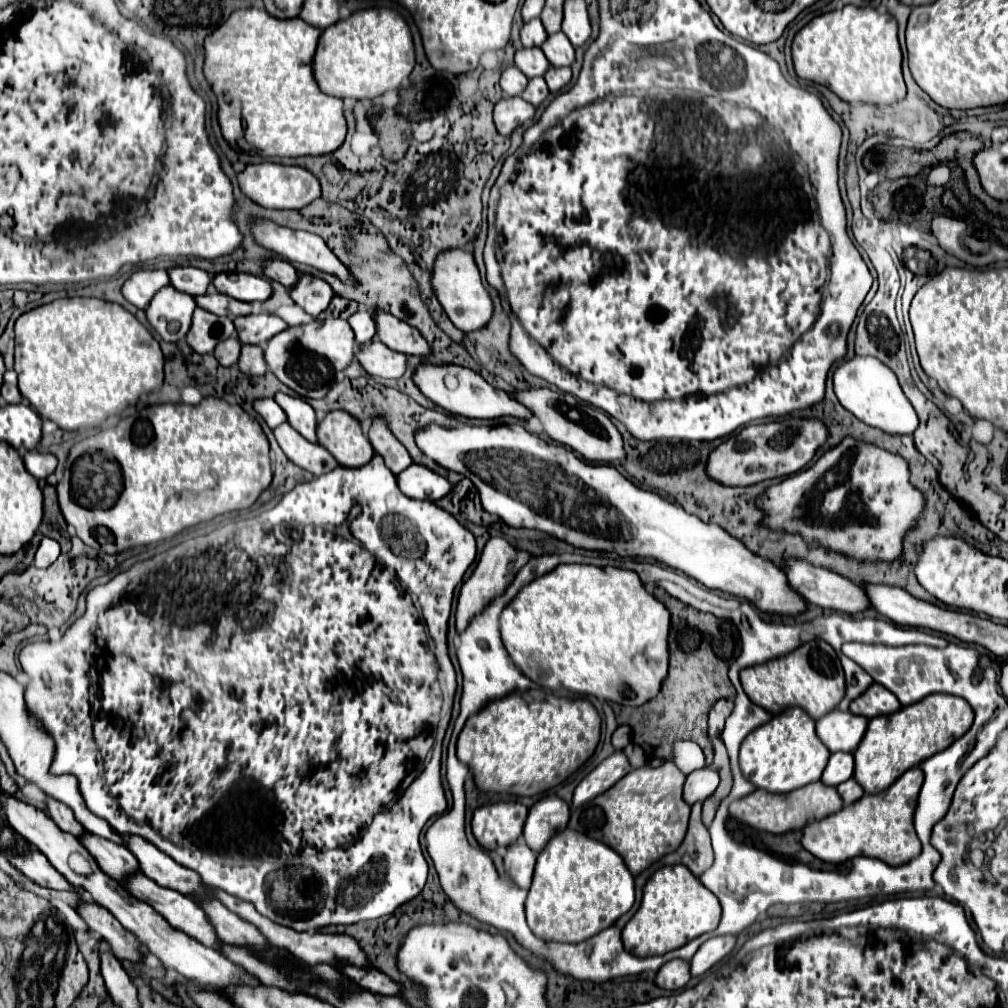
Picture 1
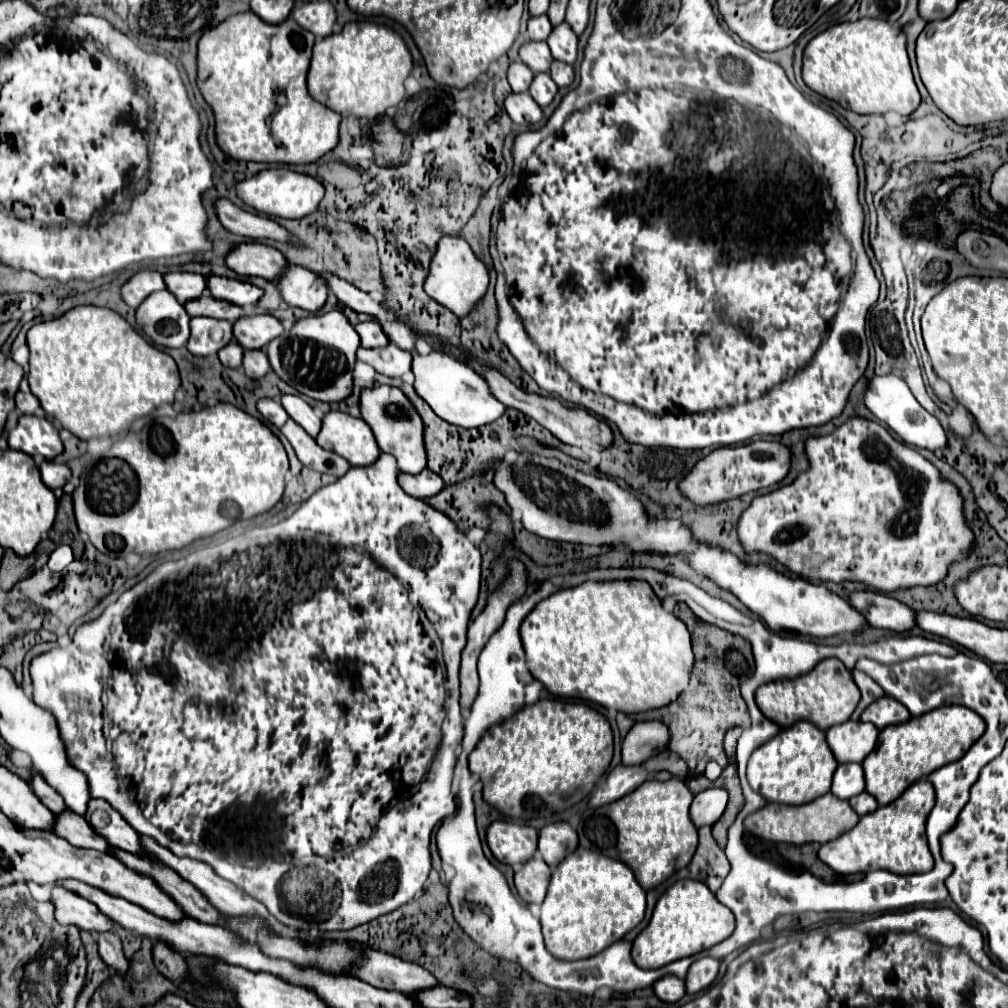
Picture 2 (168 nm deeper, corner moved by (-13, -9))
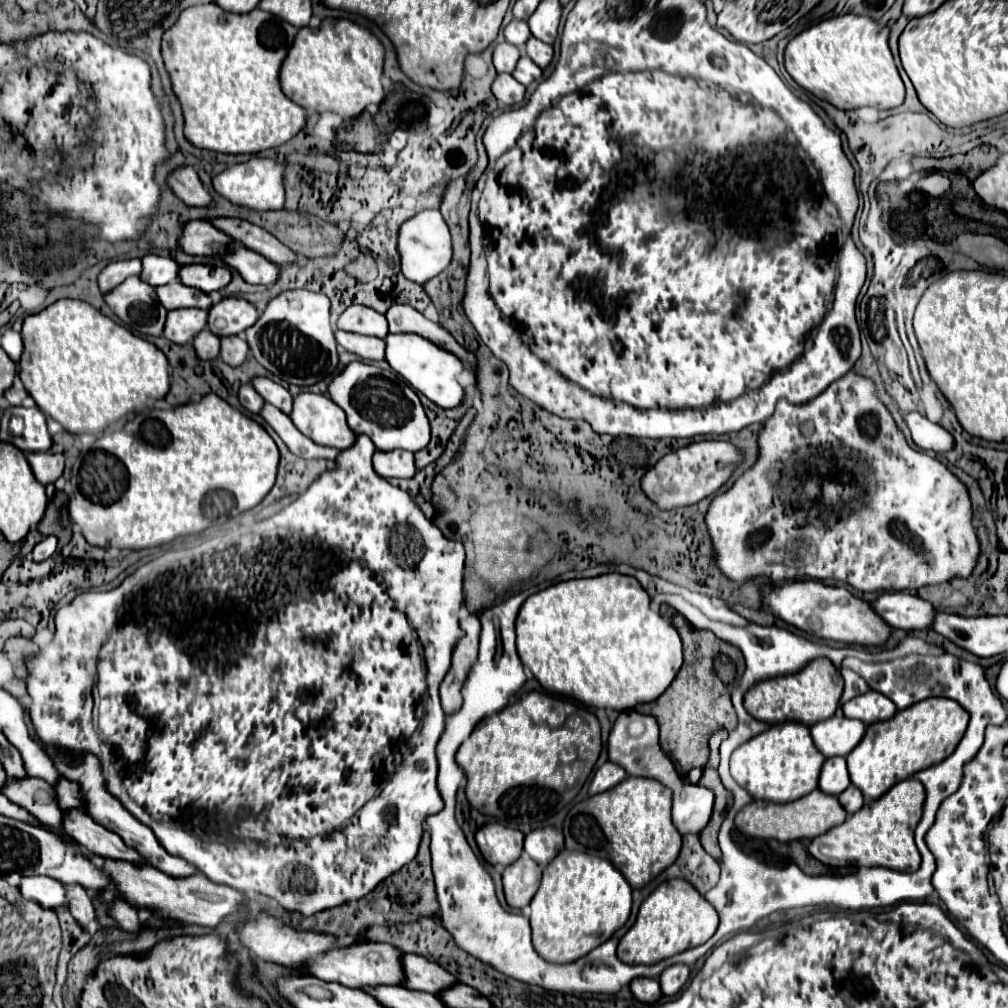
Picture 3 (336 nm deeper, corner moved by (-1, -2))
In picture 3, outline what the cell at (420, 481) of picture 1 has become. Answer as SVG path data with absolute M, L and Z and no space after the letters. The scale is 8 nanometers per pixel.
M376 451L374 469L384 479L412 479L416 475L414 453L410 451Z

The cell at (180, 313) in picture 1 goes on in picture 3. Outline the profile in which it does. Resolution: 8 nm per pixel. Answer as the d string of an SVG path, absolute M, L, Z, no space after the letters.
M128 277L104 299L130 331L152 337L162 335L168 311L160 305L156 289L140 281L140 277Z

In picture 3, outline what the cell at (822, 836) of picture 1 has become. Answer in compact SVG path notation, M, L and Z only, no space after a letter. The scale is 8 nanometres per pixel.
M916 777L904 779L880 799L870 801L854 815L848 815L844 823L832 827L824 835L814 837L808 851L812 857L830 867L888 867L912 873L920 867L920 853L914 843L914 829L922 817L924 797L924 785Z

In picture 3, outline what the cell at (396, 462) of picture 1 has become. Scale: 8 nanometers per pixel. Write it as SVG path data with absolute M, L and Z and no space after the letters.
M360 361L350 363L328 387L330 399L344 409L356 435L368 435L378 451L420 451L430 441L430 425L416 391L396 371L386 371Z

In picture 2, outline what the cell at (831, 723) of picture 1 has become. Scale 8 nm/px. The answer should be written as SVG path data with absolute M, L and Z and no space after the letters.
M848 720L826 732L828 746L840 764L862 762L876 748L878 728L874 724Z

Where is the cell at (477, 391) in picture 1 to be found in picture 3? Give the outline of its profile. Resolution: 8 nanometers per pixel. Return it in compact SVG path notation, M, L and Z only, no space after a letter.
M390 333L386 337L386 361L416 391L426 395L440 409L454 409L454 407L460 407L464 403L466 391L458 383L458 375L464 369L462 361L456 355L452 355L450 351L434 345L432 341L428 341L420 335L412 335L412 333L400 333L400 335Z

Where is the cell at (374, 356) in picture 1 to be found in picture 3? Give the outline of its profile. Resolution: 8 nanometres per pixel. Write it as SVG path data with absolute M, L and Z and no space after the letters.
M336 329L336 341L350 353L356 353L364 361L384 361L384 339L364 337Z

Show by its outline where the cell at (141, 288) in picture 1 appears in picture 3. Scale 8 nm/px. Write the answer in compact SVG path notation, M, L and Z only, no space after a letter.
M126 259L126 261L112 261L98 277L98 285L102 293L110 293L116 285L120 285L124 279L132 275L142 273L142 263L140 259Z

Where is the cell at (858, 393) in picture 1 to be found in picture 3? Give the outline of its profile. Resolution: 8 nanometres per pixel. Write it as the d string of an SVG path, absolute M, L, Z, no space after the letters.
M910 411L910 413L902 413L908 429L910 429L910 435L912 435L912 441L924 449L924 451L936 451L936 453L946 453L954 447L954 439L952 435L942 429L938 423L932 423L928 421L922 413L918 411Z

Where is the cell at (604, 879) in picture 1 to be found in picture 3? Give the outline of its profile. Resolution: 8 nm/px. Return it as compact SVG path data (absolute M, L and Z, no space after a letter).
M562 849L544 869L540 889L530 903L532 945L550 963L570 963L608 941L628 921L630 907L632 889L608 859Z

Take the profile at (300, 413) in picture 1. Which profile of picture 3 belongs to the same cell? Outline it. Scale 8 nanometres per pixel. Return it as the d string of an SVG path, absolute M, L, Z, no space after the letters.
M256 377L252 381L252 385L264 397L266 403L272 403L274 407L278 407L280 411L290 415L294 399L292 399L292 395L282 385L278 385L278 383L274 383L272 379L266 379L266 377Z

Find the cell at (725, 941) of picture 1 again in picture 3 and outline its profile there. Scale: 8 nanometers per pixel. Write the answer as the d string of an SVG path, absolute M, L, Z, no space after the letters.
M678 963L678 965L672 965L672 967L666 967L660 975L660 987L662 987L662 993L666 997L672 997L676 995L678 991L682 991L682 987L686 985L690 977L690 965L684 965L684 963Z

